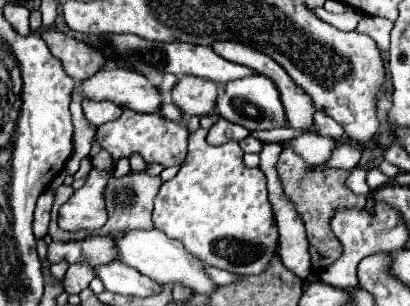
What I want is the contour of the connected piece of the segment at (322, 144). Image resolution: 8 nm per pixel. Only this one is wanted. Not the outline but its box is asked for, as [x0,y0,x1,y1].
[283,133,337,165]

